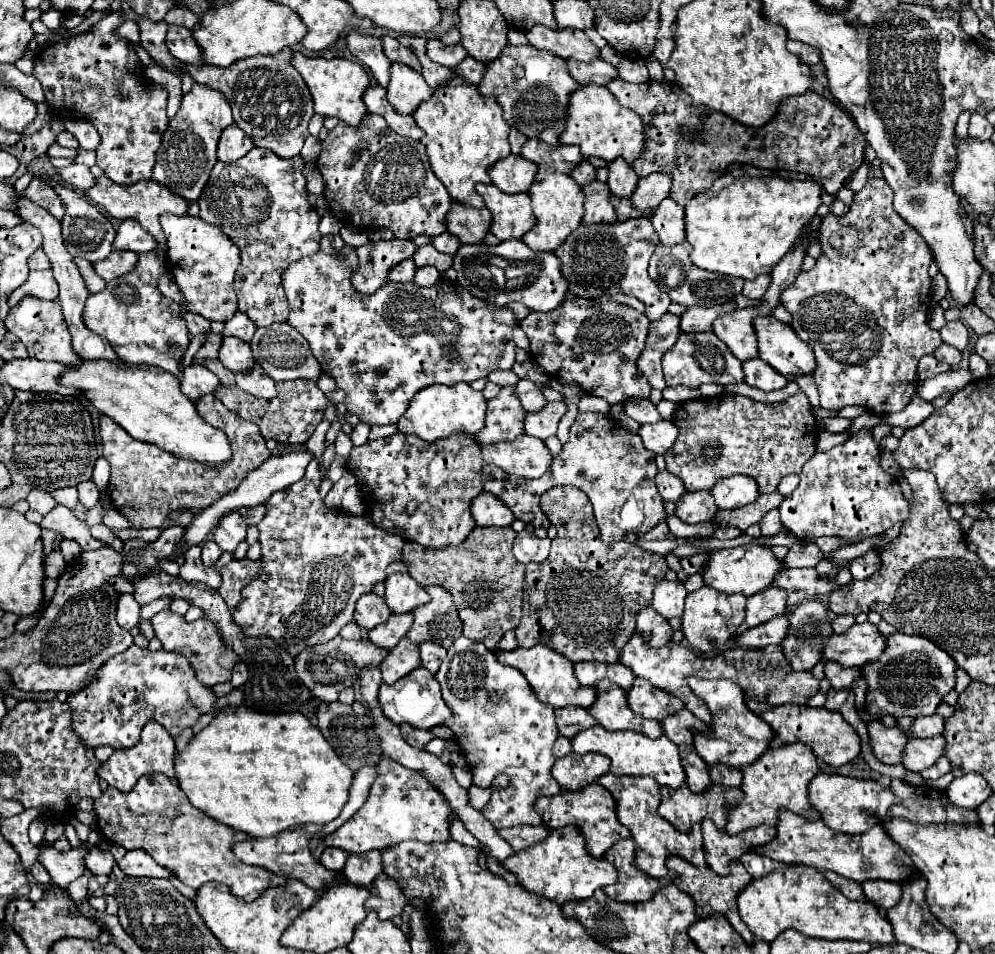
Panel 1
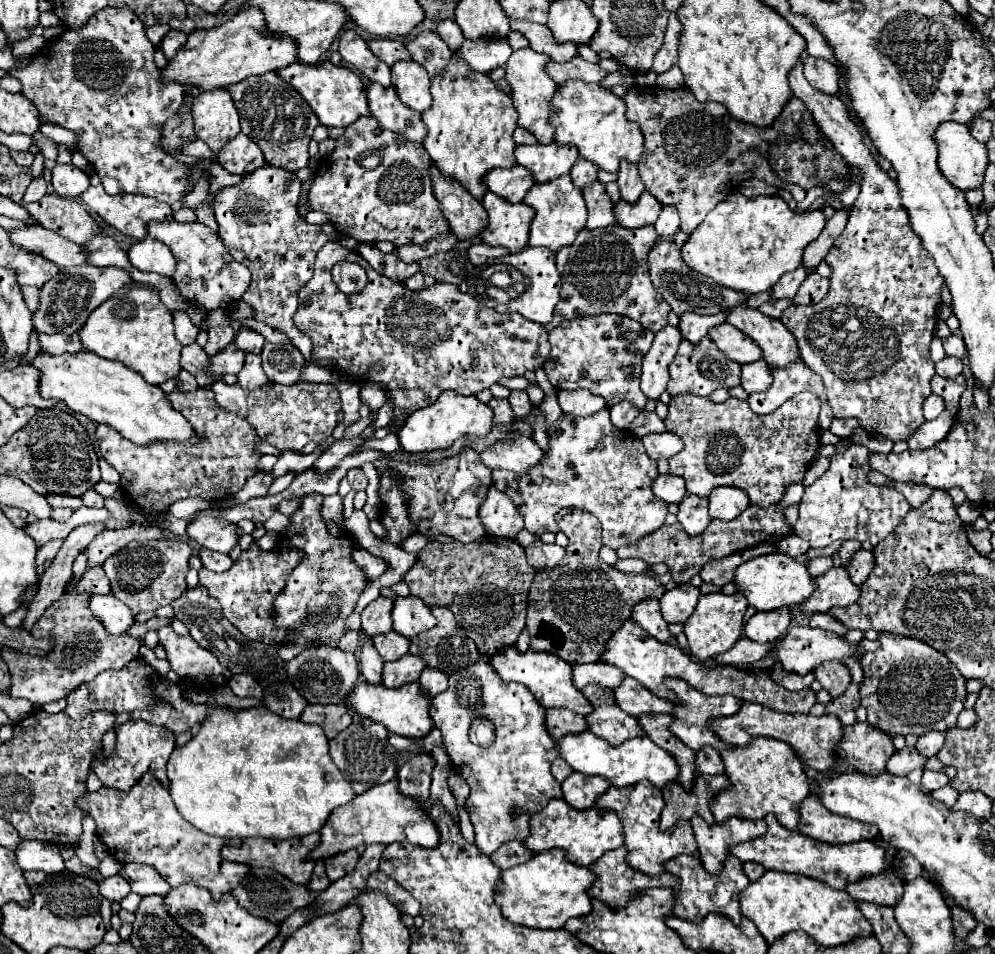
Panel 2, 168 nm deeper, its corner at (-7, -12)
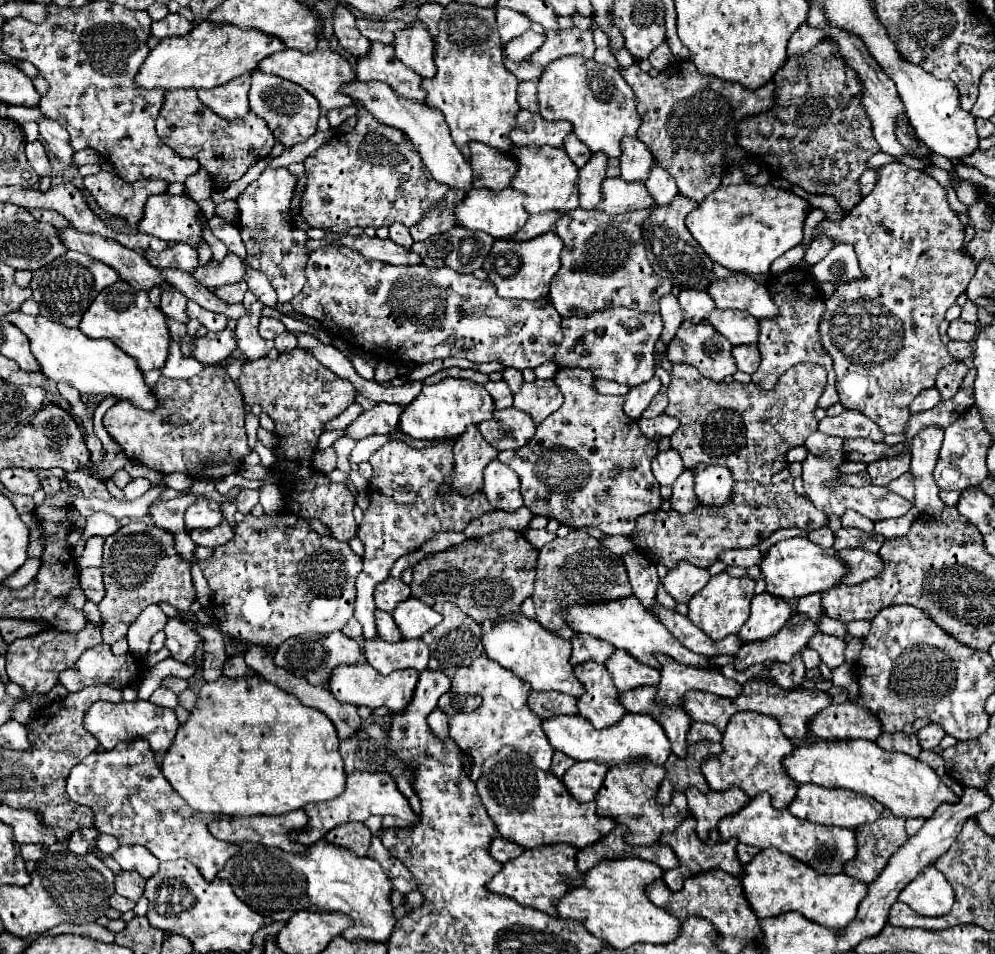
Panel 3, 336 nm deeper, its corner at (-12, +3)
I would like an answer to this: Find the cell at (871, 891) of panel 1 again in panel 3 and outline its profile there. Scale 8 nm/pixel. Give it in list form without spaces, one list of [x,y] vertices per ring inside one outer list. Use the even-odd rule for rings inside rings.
[[[889,809],[869,825],[855,829],[857,855],[845,863],[843,873],[855,877],[861,883],[871,883],[885,869],[889,857],[909,839],[905,831],[905,819],[893,817]]]

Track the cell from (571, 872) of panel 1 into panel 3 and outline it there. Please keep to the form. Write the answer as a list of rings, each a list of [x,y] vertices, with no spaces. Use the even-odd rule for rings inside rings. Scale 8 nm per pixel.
[[[565,843],[527,849],[517,859],[507,861],[503,865],[503,869],[487,883],[487,889],[493,893],[499,893],[499,895],[507,895],[513,901],[517,901],[519,905],[533,907],[533,909],[539,909],[549,915],[557,915],[553,899],[563,897],[565,891],[569,889],[569,883],[565,881],[565,877],[581,879],[581,873],[575,867],[575,855],[577,855],[577,849],[573,845],[565,845]]]

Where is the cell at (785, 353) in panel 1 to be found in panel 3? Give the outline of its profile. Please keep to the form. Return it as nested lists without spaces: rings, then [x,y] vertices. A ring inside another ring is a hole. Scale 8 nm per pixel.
[[[735,273],[727,279],[713,279],[707,293],[719,309],[745,309],[755,319],[777,315],[777,305],[767,287],[743,273]]]

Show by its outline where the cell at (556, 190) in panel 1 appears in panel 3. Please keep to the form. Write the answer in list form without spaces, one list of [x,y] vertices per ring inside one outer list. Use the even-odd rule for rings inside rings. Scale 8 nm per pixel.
[[[511,145],[509,151],[505,151],[509,157],[513,157],[515,161],[519,161],[519,169],[513,175],[511,187],[521,191],[525,195],[525,211],[527,213],[543,213],[543,211],[561,211],[561,213],[569,213],[573,209],[579,207],[579,191],[577,191],[577,173],[579,169],[573,165],[573,161],[569,159],[569,155],[565,153],[565,149],[515,149],[515,145]]]

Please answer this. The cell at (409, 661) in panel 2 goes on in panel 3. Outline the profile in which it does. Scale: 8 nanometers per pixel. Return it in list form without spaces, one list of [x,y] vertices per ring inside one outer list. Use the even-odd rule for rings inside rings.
[[[365,639],[363,655],[367,663],[383,675],[407,667],[423,671],[427,669],[429,661],[429,649],[421,639],[397,641],[397,643],[385,643],[381,639]]]

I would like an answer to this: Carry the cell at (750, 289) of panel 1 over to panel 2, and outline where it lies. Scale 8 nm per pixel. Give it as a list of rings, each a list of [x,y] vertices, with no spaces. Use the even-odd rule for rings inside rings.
[[[804,266],[796,268],[796,270],[788,272],[788,274],[784,274],[784,276],[772,286],[770,300],[772,300],[772,302],[776,302],[776,300],[784,300],[784,298],[792,300],[794,294],[798,292],[798,286],[804,282],[806,276],[808,276],[808,272],[804,270]]]

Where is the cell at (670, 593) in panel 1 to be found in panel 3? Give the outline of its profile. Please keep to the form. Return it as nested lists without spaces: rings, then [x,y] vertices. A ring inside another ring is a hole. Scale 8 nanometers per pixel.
[[[687,561],[685,563],[679,563],[675,569],[671,569],[667,573],[667,577],[663,579],[663,585],[667,589],[667,593],[675,599],[675,601],[681,601],[681,603],[687,603],[699,589],[703,589],[709,581],[709,571],[707,569],[701,569],[701,567],[695,567],[695,565],[689,565]]]

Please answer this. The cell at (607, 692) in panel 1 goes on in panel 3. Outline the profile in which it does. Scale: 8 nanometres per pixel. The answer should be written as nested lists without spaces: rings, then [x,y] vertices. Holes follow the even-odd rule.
[[[589,661],[585,665],[575,665],[575,677],[585,687],[585,693],[577,699],[577,709],[581,717],[587,717],[595,729],[603,729],[619,723],[627,713],[617,701],[619,691],[613,685],[605,665]]]

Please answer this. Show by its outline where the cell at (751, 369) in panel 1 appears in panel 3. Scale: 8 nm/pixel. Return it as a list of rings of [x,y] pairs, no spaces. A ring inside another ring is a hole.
[[[751,343],[751,345],[735,345],[731,349],[733,353],[733,359],[735,359],[735,365],[739,371],[743,373],[753,373],[757,367],[759,367],[759,351],[757,351],[757,345]]]

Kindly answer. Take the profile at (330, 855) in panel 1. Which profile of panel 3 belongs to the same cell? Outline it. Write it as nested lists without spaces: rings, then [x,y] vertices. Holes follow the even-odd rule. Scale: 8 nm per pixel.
[[[351,821],[349,825],[337,825],[337,829],[333,829],[333,833],[327,833],[325,839],[333,845],[341,845],[355,851],[357,855],[367,855],[371,831],[363,823]]]

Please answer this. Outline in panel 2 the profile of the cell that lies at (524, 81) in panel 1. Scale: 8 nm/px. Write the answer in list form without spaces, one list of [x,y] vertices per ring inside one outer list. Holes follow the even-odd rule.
[[[532,48],[512,52],[512,56],[506,62],[506,80],[512,88],[510,98],[518,112],[518,126],[532,132],[540,144],[554,142],[554,128],[548,122],[548,116],[550,116],[550,108],[552,108],[550,102],[552,102],[554,94],[558,92],[558,84],[554,84],[554,80],[546,72],[548,62],[550,62],[550,58],[546,54],[534,52]]]

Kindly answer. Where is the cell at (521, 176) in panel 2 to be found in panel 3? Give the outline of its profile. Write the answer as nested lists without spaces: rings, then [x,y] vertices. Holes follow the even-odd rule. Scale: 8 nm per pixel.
[[[469,143],[469,163],[473,169],[473,187],[501,191],[509,187],[511,177],[517,173],[517,161],[483,143]]]

